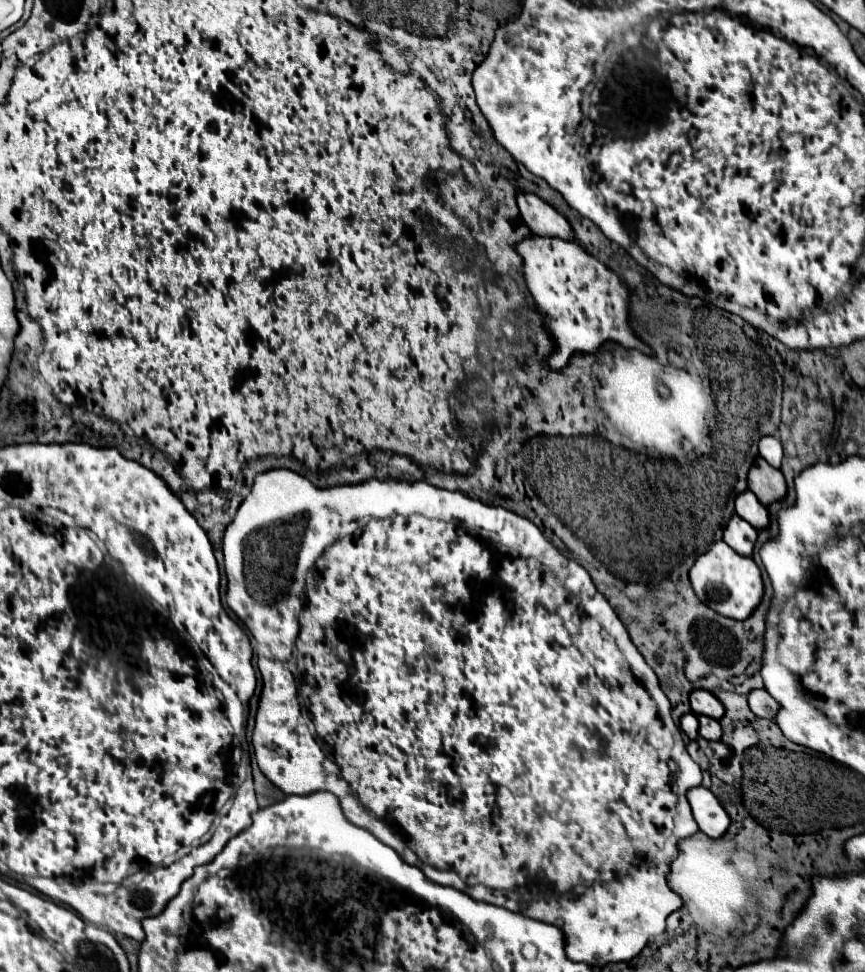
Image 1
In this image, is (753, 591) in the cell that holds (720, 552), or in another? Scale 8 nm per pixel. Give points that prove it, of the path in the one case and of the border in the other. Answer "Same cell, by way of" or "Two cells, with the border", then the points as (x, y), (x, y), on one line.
Same cell, by way of (738, 571), (752, 591)

